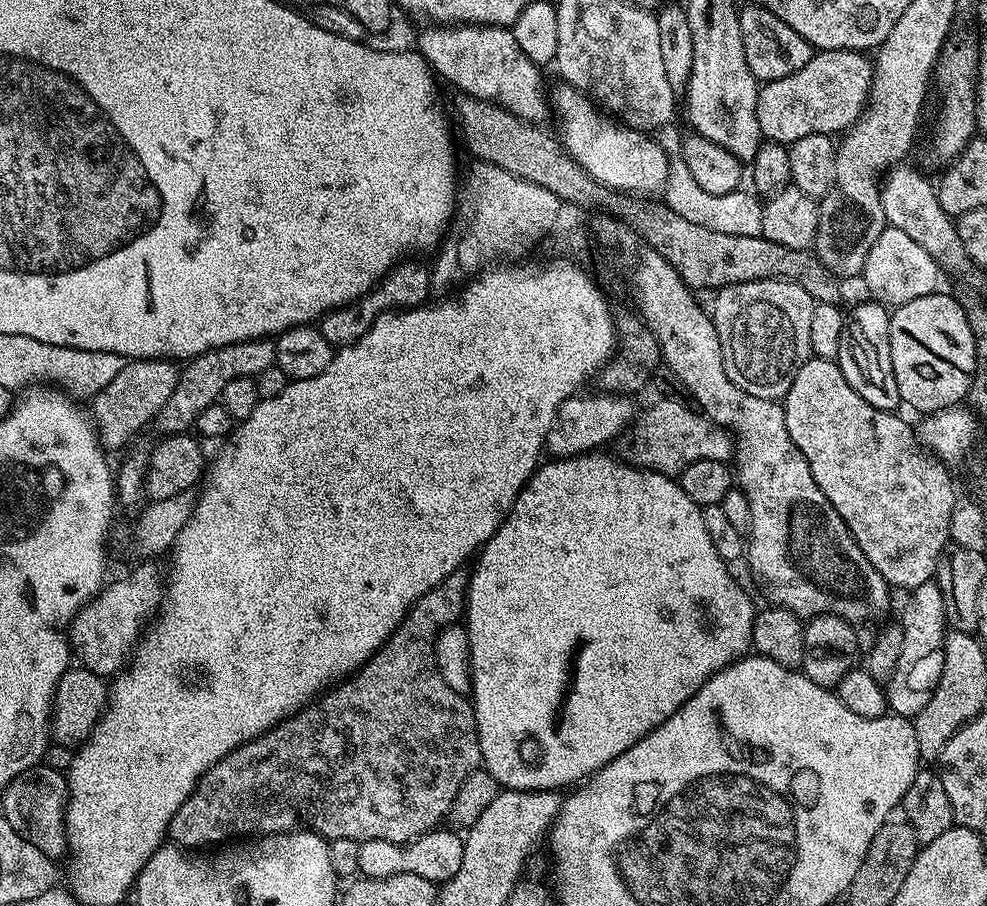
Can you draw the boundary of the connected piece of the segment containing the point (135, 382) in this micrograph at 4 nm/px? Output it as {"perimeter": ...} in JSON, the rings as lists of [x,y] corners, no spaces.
{"perimeter":[[[129,360],[124,363],[110,386],[106,386],[106,390],[102,390],[90,400],[90,415],[98,425],[100,442],[105,449],[123,449],[131,436],[138,435],[147,424],[149,427],[162,410],[162,406],[170,402],[170,394],[174,394],[180,374],[181,369],[170,360]]]}

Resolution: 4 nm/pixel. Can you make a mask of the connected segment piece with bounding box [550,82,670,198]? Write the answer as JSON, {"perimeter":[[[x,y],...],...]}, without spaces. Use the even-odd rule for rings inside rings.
{"perimeter":[[[563,82],[551,85],[550,108],[560,127],[560,143],[590,178],[637,198],[656,198],[664,192],[670,156],[656,138],[609,116],[585,92]]]}

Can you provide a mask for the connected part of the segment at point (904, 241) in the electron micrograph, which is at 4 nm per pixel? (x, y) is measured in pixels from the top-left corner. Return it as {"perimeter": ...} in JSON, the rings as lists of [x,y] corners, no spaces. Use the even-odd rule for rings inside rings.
{"perimeter":[[[885,226],[882,234],[878,234],[878,242],[870,246],[870,254],[866,254],[862,275],[869,293],[879,303],[899,306],[937,291],[941,287],[942,269],[918,242],[914,242],[914,238],[909,238],[902,230]]]}

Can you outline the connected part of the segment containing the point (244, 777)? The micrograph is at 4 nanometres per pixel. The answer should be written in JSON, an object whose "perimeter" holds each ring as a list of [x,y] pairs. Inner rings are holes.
{"perimeter":[[[460,570],[450,573],[441,584],[434,586],[434,590],[427,592],[408,611],[408,617],[396,627],[392,637],[351,676],[327,689],[319,699],[307,704],[293,716],[289,716],[280,724],[275,724],[269,732],[264,732],[258,738],[238,746],[233,752],[226,754],[226,758],[222,758],[214,767],[206,770],[206,774],[197,782],[190,798],[182,802],[178,814],[174,814],[174,818],[168,824],[167,839],[181,848],[200,850],[208,846],[204,844],[220,846],[225,842],[235,841],[237,838],[259,838],[293,831],[297,827],[296,816],[304,823],[301,825],[305,829],[317,832],[329,842],[338,838],[350,838],[361,842],[383,842],[388,846],[404,846],[417,840],[419,836],[425,836],[427,832],[433,831],[443,821],[440,819],[443,816],[445,819],[451,813],[452,804],[464,780],[471,772],[477,771],[482,764],[473,701],[468,696],[450,690],[450,686],[446,686],[446,681],[442,679],[442,674],[438,674],[438,666],[434,662],[436,635],[448,625],[457,623],[466,612],[469,577],[465,573],[463,576],[462,573],[463,571]]]}

